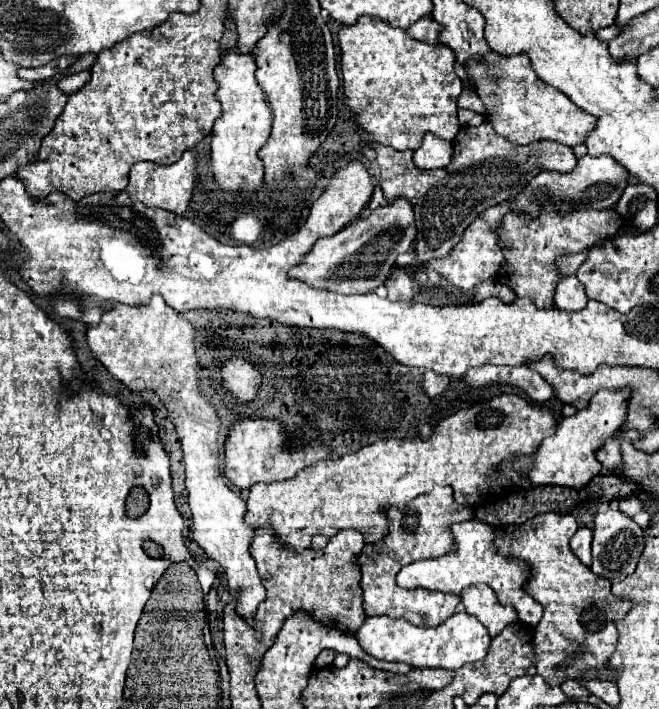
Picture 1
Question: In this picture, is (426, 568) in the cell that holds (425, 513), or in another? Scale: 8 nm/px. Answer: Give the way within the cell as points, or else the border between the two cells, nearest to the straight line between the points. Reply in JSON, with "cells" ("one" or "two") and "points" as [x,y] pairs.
{"cells":"two","points":[[399,573],[401,567],[413,563],[413,561],[442,557],[449,553],[449,551],[454,550],[454,541],[450,530],[450,526],[453,524]]}

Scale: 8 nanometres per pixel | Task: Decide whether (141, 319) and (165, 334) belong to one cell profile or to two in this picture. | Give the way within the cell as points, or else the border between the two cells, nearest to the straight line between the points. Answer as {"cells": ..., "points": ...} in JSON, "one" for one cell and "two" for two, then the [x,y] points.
{"cells":"one","points":[[152,321]]}

